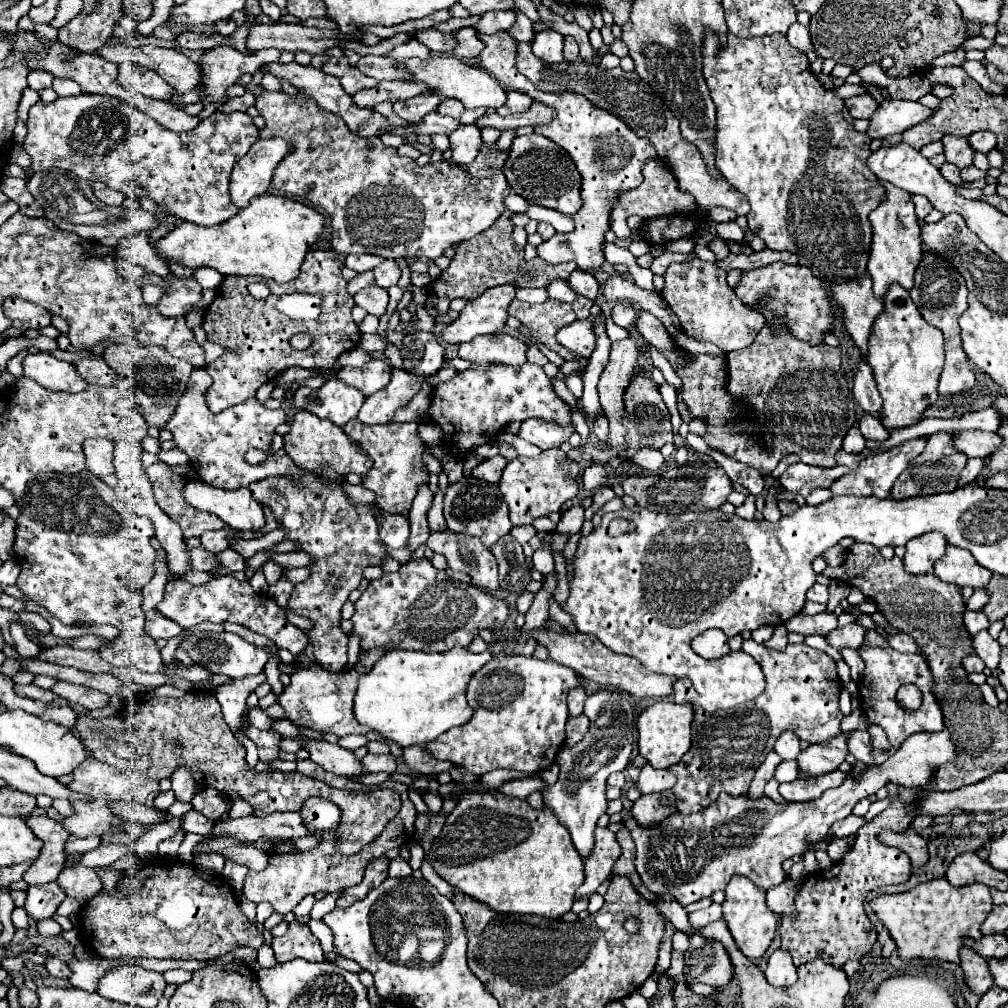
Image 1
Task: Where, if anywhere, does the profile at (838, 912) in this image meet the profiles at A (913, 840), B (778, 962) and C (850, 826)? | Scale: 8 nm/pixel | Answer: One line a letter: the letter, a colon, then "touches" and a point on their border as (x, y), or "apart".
A: touches (894, 846)
B: touches (790, 954)
C: touches (861, 826)

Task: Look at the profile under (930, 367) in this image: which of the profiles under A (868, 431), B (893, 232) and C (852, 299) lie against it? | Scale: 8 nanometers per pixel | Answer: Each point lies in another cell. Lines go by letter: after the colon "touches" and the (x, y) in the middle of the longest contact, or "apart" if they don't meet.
A: touches (883, 425)
B: touches (899, 285)
C: touches (873, 326)

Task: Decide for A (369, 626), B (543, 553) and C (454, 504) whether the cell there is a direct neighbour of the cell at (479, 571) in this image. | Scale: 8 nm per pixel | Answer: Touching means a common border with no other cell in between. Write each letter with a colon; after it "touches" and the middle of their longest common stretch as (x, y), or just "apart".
A: touches (481, 588)
B: apart
C: touches (468, 534)

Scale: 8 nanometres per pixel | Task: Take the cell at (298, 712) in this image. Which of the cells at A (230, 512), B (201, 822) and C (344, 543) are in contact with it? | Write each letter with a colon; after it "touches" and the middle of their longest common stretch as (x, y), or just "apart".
A: apart
B: apart
C: touches (328, 669)

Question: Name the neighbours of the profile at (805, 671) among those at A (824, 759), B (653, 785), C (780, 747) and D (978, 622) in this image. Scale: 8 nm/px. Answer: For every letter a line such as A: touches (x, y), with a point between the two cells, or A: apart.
A: touches (827, 740)
B: touches (675, 775)
C: touches (784, 731)
D: apart

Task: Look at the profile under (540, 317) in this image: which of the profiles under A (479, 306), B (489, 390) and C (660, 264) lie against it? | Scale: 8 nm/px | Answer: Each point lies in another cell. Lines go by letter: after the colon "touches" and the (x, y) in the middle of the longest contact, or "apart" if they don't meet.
A: touches (508, 306)
B: apart
C: apart

